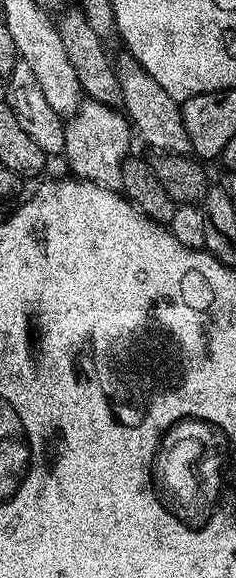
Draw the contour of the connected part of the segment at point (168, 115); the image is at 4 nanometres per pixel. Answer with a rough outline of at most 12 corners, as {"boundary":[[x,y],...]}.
{"boundary":[[137,64],[119,66],[122,109],[164,154],[186,155],[180,103]]}

